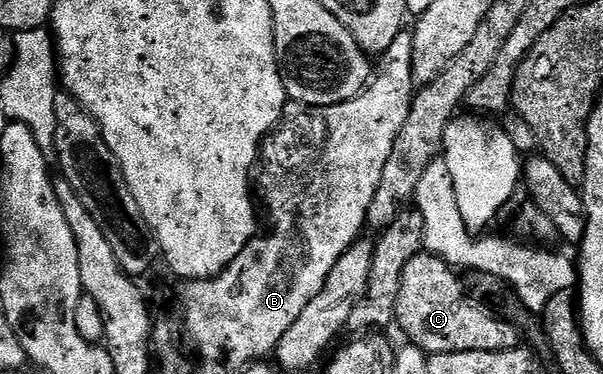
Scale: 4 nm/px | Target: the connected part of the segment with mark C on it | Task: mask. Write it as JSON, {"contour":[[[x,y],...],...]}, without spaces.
{"contour":[[[422,251],[406,263],[402,283],[398,287],[395,324],[407,340],[425,353],[457,353],[458,351],[510,351],[521,348],[521,330],[508,321],[492,325],[493,318],[471,300],[453,266],[435,253]]]}

